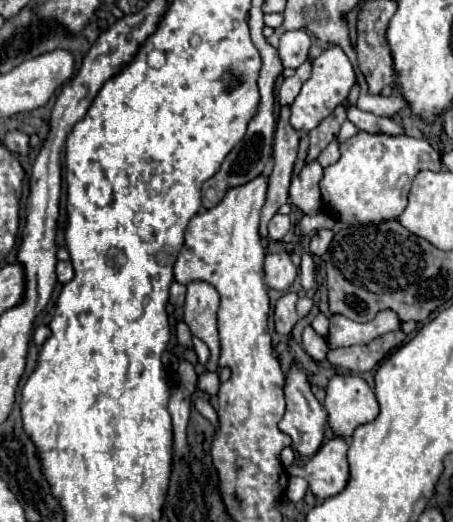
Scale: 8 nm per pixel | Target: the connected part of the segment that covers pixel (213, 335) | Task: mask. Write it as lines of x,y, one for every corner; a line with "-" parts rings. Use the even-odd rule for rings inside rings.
194,281
188,285
188,295
184,303
184,321
190,333
202,339
210,349
210,359
206,363
208,371
216,371
216,363
220,355
218,325
216,325
218,305
220,305
220,295
212,285
204,281

